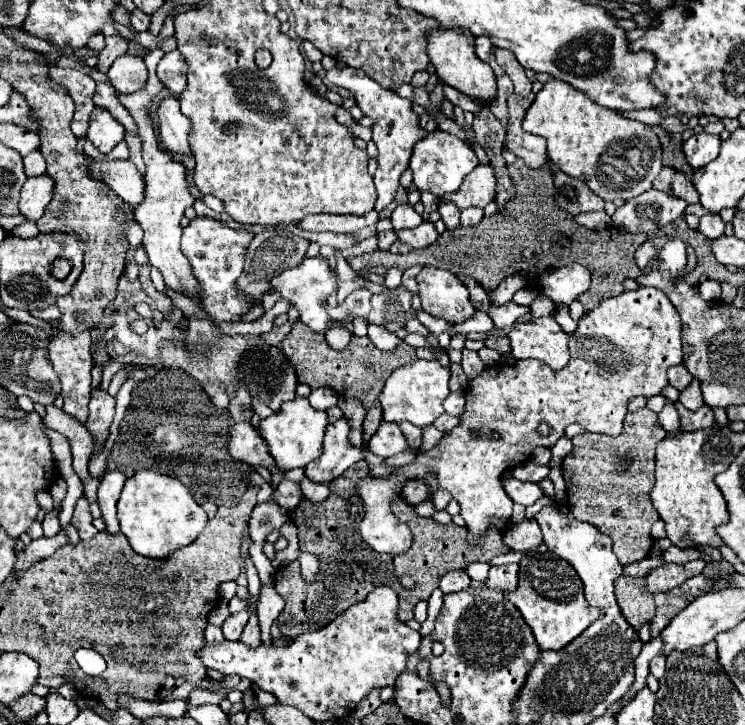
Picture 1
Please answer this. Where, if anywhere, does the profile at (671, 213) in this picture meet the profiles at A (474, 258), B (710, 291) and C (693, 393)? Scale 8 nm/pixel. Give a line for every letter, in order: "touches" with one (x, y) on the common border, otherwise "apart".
A: touches (630, 231)
B: apart
C: apart

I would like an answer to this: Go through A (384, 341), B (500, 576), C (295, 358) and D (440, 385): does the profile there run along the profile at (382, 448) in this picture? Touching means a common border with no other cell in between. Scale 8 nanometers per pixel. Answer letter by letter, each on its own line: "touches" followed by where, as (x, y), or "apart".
A: apart
B: apart
C: touches (374, 433)
D: touches (389, 421)

